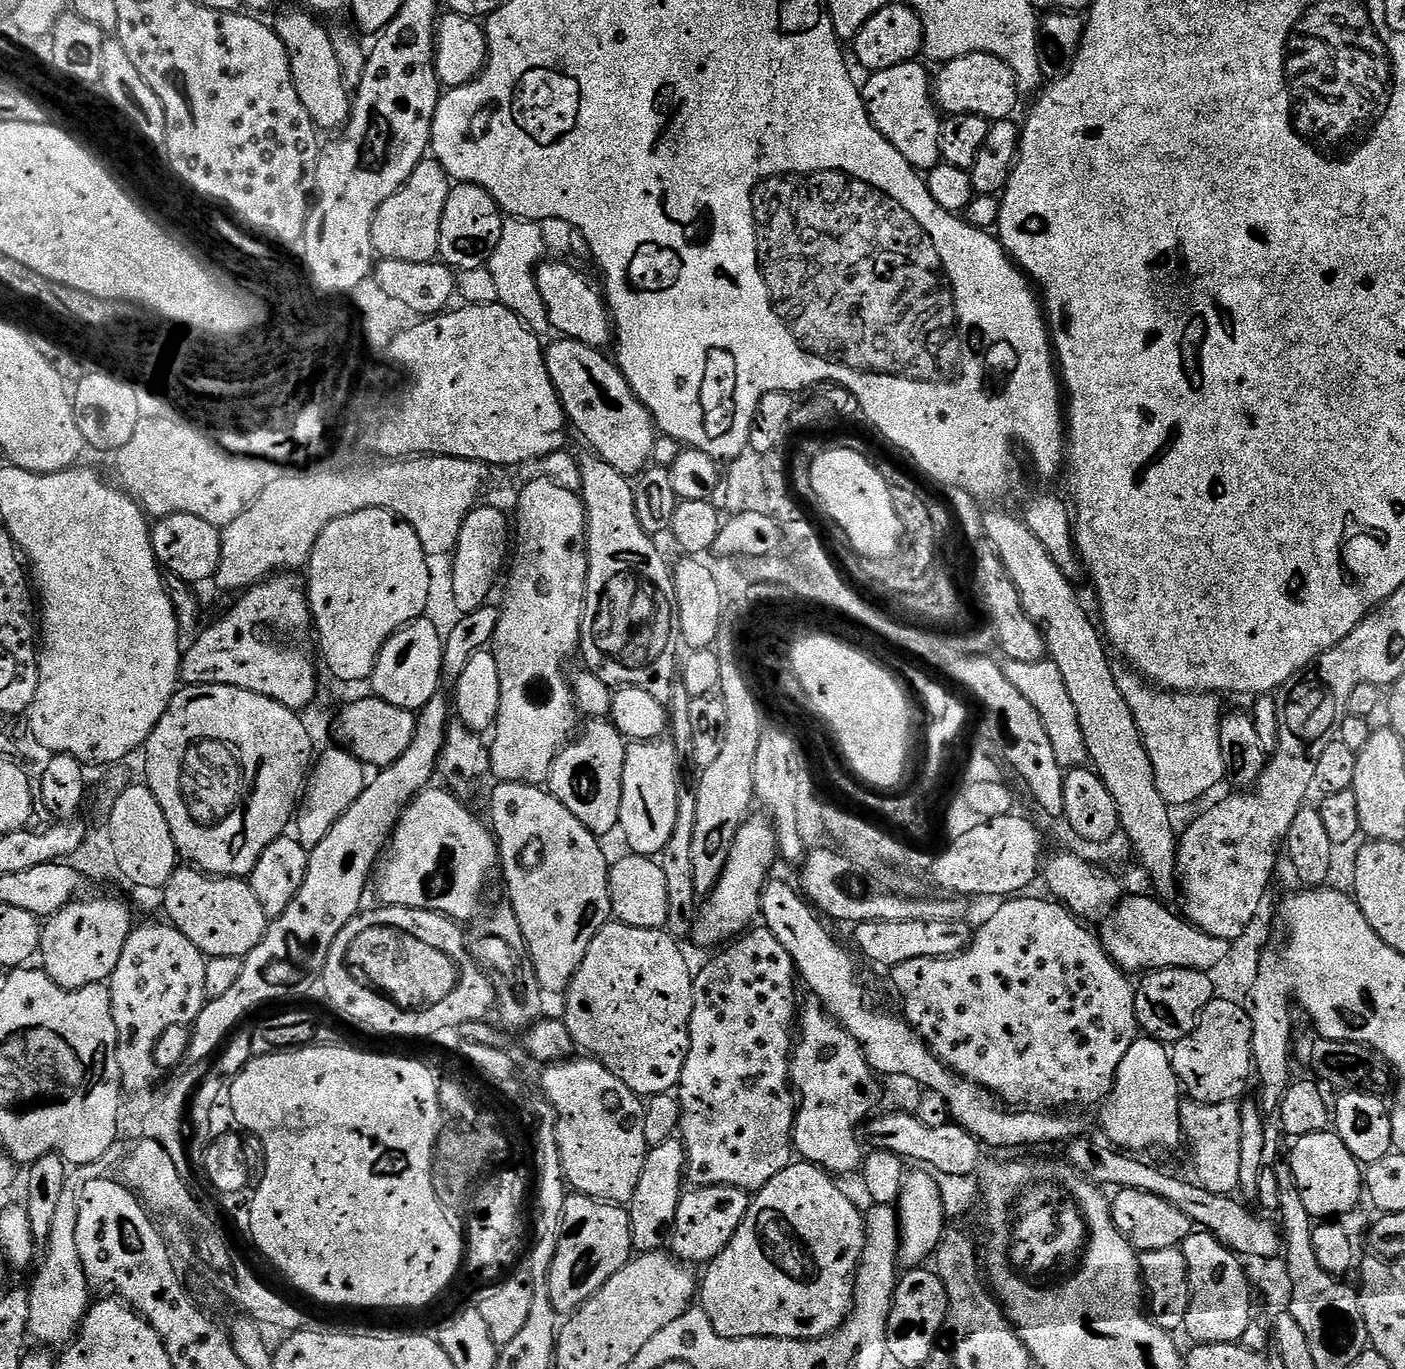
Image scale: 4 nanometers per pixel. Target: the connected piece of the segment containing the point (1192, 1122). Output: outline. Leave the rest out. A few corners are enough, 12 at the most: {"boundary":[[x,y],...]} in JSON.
{"boundary":[[1181,1103],[1195,1179],[1240,1186],[1240,1104]]}

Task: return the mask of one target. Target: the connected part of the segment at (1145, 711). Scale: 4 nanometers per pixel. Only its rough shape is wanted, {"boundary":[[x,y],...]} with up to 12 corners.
{"boundary":[[1116,672],[1169,806],[1226,773],[1215,695]]}

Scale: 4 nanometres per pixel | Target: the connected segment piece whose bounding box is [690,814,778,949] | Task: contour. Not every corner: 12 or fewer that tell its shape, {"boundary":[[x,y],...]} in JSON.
{"boundary":[[749,815],[690,936],[727,945],[761,915],[778,853],[772,821]]}

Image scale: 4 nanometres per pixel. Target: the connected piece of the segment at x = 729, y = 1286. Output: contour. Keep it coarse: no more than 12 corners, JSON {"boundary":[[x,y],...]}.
{"boundary":[[814,1164],[751,1197],[703,1269],[727,1340],[820,1340],[852,1310],[863,1215]]}

